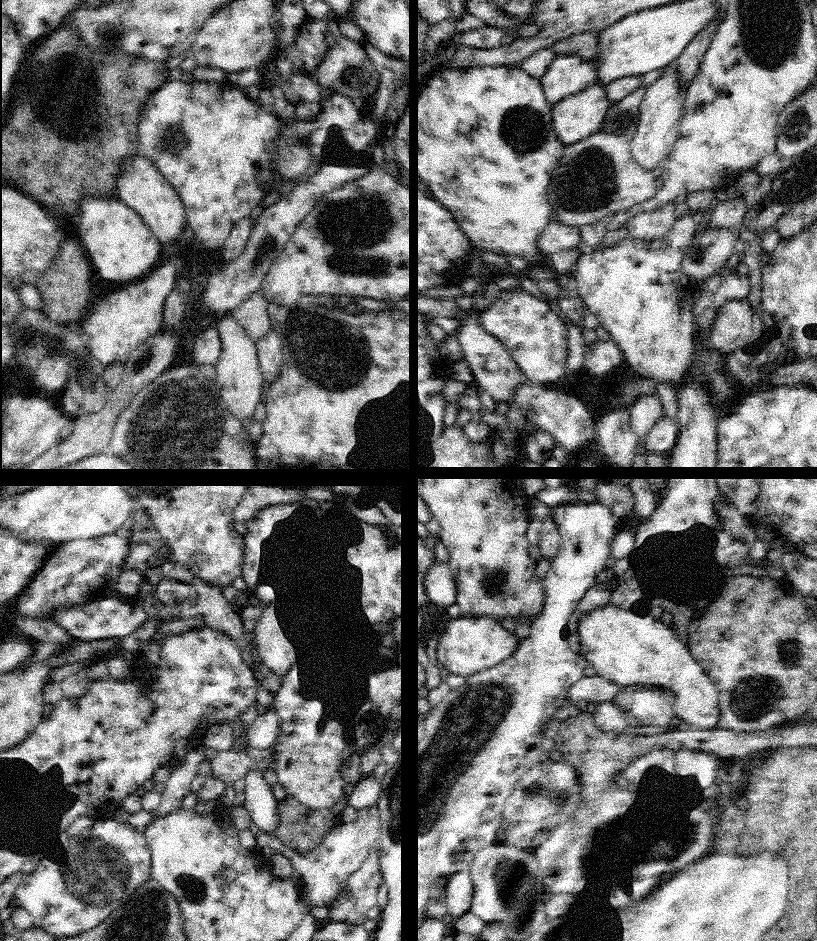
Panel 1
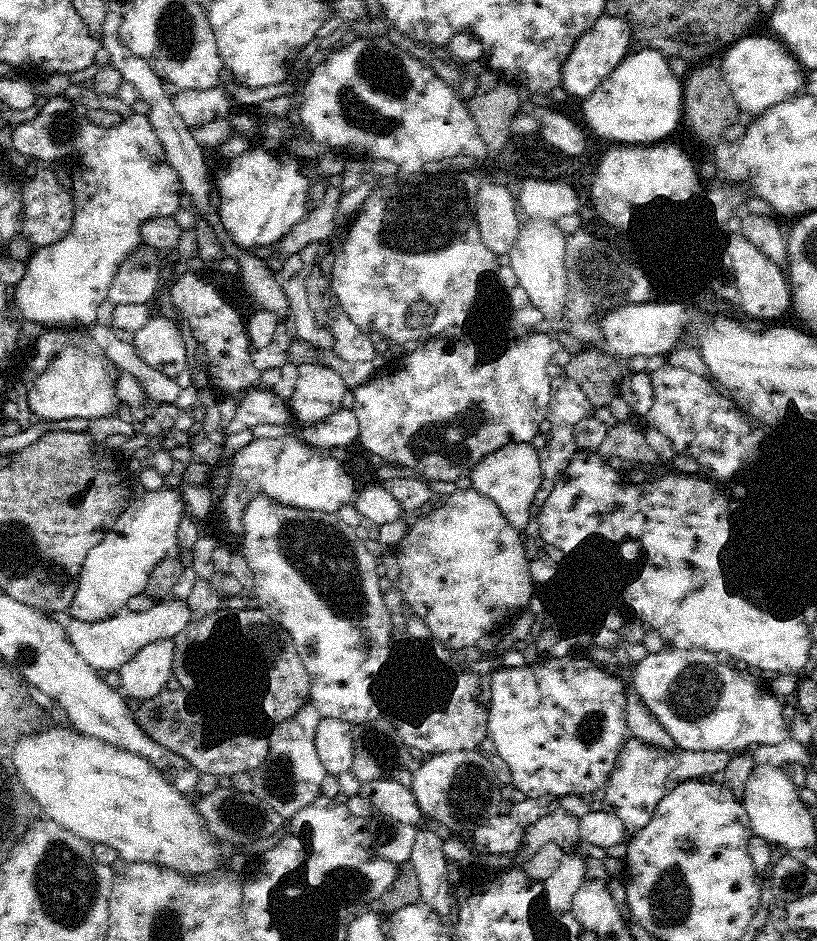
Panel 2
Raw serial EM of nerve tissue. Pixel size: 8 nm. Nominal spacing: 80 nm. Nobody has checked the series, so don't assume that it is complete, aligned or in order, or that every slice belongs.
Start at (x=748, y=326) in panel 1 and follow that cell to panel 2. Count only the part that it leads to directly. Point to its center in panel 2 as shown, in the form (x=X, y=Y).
(x=54, y=223)

